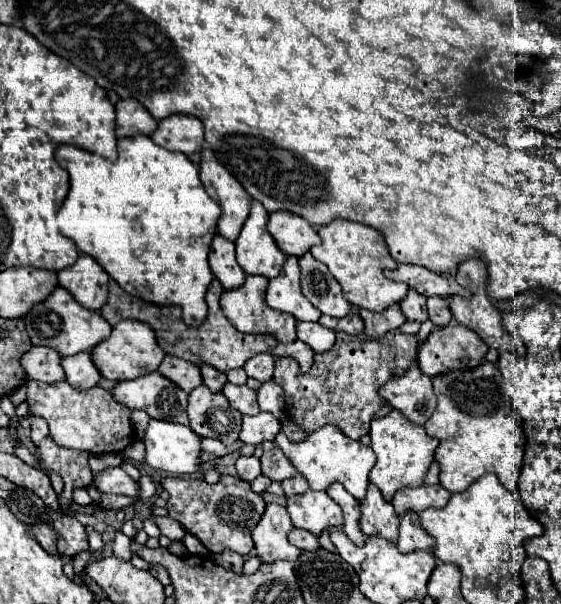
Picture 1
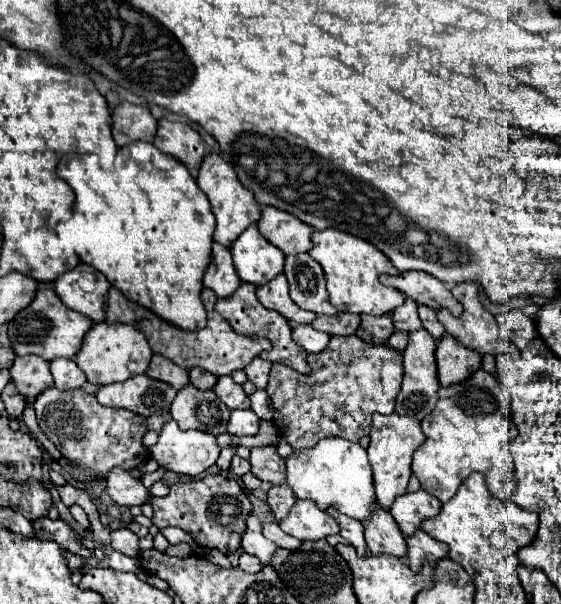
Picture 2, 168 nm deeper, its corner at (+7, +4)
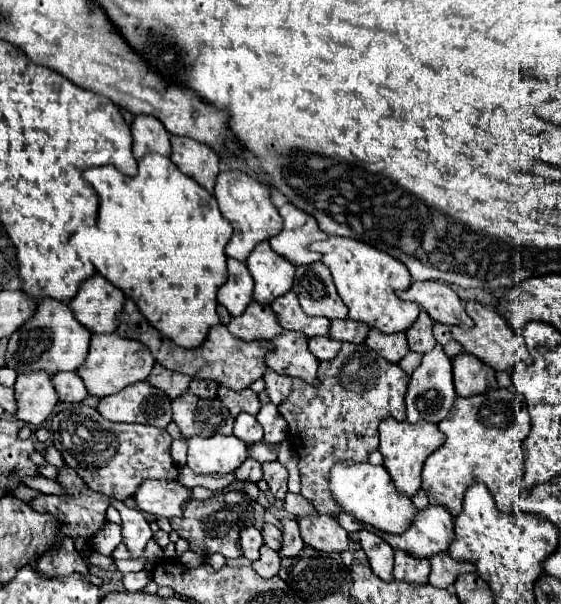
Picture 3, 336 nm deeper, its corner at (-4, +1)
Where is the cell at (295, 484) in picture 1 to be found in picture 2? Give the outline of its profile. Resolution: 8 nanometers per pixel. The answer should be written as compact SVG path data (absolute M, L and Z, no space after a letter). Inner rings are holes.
M280 484L280 486L272 486L272 488L270 488L266 502L268 502L268 506L270 506L270 510L272 510L272 514L274 514L276 522L278 522L278 520L282 520L284 516L288 516L290 508L292 508L294 502L296 502L296 496L294 496L294 492L288 488L288 484Z

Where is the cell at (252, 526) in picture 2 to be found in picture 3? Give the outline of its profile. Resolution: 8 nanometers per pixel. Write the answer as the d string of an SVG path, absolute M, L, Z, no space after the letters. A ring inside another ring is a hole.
M247 527L243 533L241 533L241 549L243 549L243 555L249 559L249 561L255 561L259 559L259 549L263 545L263 535L257 527Z

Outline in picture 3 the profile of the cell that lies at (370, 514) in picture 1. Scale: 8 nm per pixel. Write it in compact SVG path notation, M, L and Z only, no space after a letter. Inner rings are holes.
M395 549L393 577L407 579L409 583L427 583L429 569L429 559L419 559L403 549Z

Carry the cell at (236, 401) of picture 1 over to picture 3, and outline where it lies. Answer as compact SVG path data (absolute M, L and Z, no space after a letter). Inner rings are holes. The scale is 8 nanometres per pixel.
M219 387L219 399L223 401L223 405L231 411L233 417L237 417L239 413L251 413L257 415L261 409L261 401L257 397L255 391L251 389L243 389L243 391L233 391L229 387Z

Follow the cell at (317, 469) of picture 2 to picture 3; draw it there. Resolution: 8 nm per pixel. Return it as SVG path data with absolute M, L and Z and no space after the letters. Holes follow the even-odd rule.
M339 461L333 465L331 475L329 475L329 491L343 513L349 513L355 519L365 521L387 533L399 535L399 531L403 531L403 527L407 527L407 519L411 519L411 515L415 515L415 511L417 511L409 497L403 497L395 491L391 477L383 465Z

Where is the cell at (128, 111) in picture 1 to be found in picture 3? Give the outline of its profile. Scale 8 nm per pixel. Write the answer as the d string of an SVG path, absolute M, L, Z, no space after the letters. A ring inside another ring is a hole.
M137 115L135 121L131 123L131 135L133 135L135 159L141 159L147 153L159 153L159 155L171 153L169 133L157 117Z

